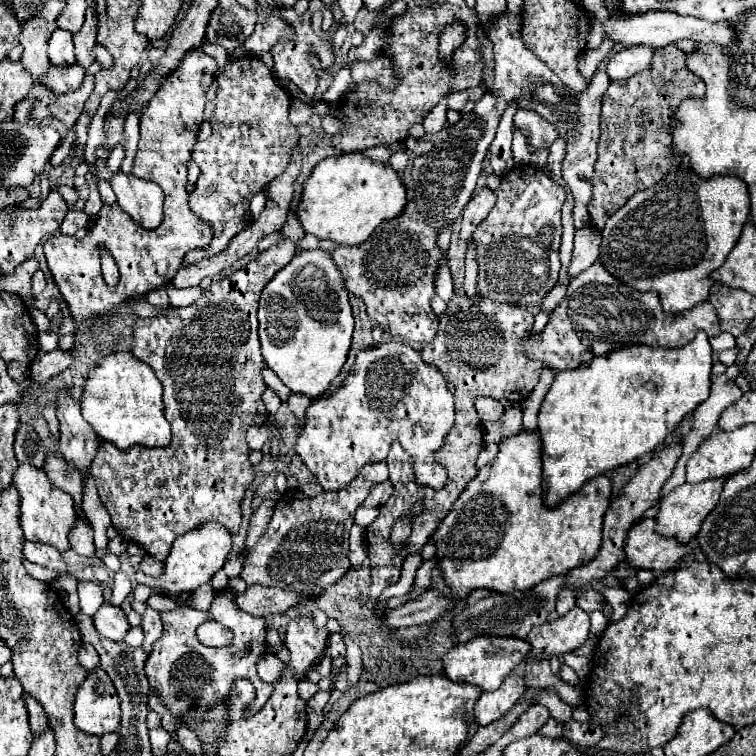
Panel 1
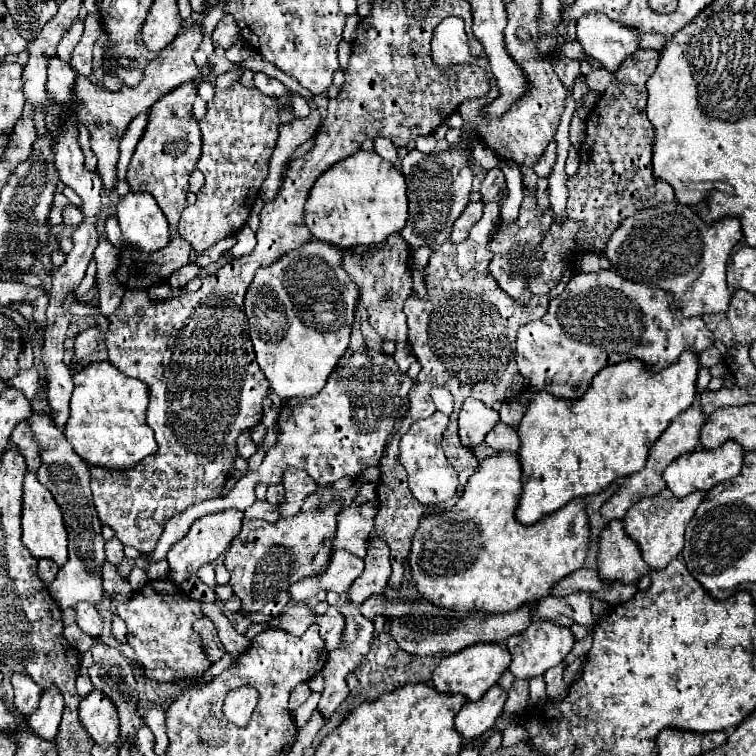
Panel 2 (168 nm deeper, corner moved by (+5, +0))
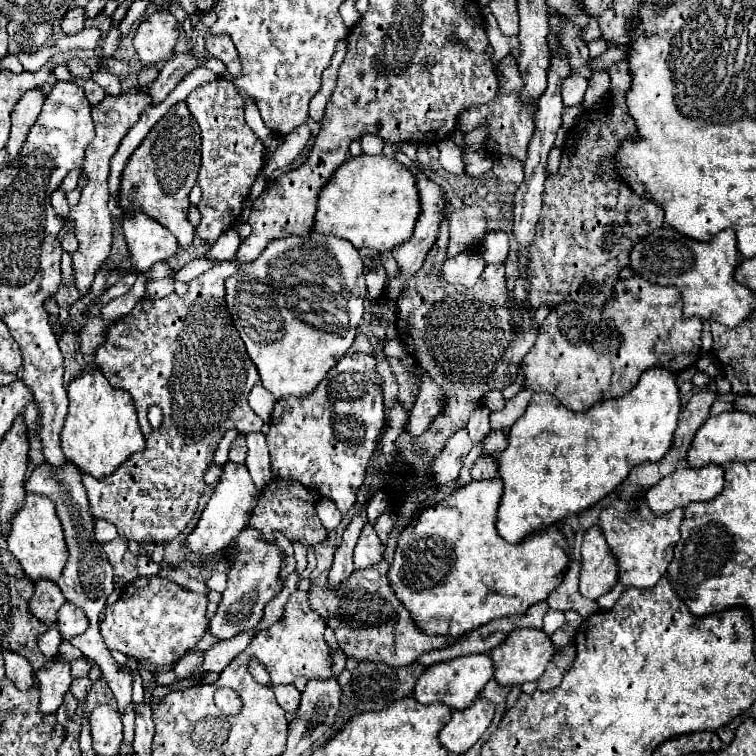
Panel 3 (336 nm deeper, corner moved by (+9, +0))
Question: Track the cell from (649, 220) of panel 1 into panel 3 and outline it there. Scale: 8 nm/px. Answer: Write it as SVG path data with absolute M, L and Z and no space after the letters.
M669 225L641 237L629 253L629 267L635 275L657 283L673 285L681 291L683 315L699 317L703 321L719 321L727 327L739 325L753 309L755 295L733 279L733 269L739 261L737 237L733 229L719 231L711 241L695 241Z

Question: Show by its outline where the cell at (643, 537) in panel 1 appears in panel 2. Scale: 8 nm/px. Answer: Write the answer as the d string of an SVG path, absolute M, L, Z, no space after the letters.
M621 521L607 523L599 533L597 573L603 583L619 581L623 585L633 585L637 577L649 573L639 547L625 535Z

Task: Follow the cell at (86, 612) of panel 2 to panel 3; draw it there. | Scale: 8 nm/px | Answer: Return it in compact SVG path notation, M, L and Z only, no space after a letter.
M65 603L57 613L57 625L59 625L61 635L65 639L71 639L75 635L85 633L85 629L89 627L89 621L79 607L75 607L71 603Z

